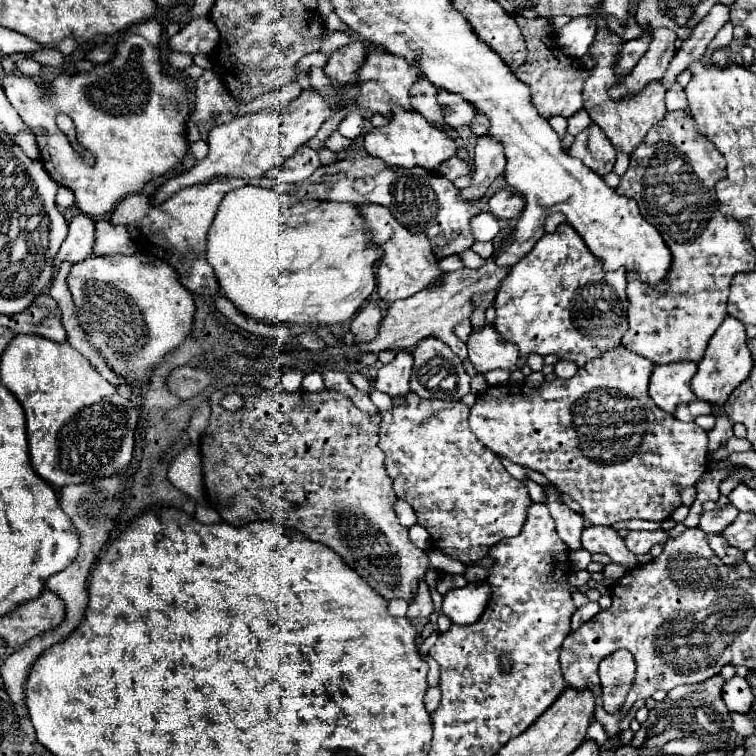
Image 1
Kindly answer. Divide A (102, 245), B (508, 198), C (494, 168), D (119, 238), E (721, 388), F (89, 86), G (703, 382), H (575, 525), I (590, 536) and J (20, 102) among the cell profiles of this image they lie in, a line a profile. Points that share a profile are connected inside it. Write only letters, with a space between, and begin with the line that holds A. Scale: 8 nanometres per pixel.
A D
B
C
E G
F J
H
I

